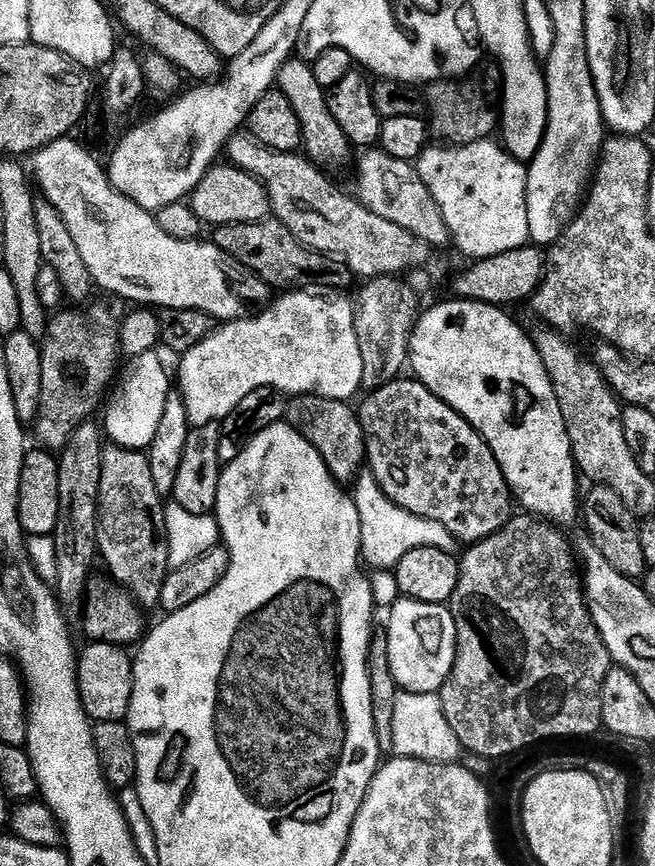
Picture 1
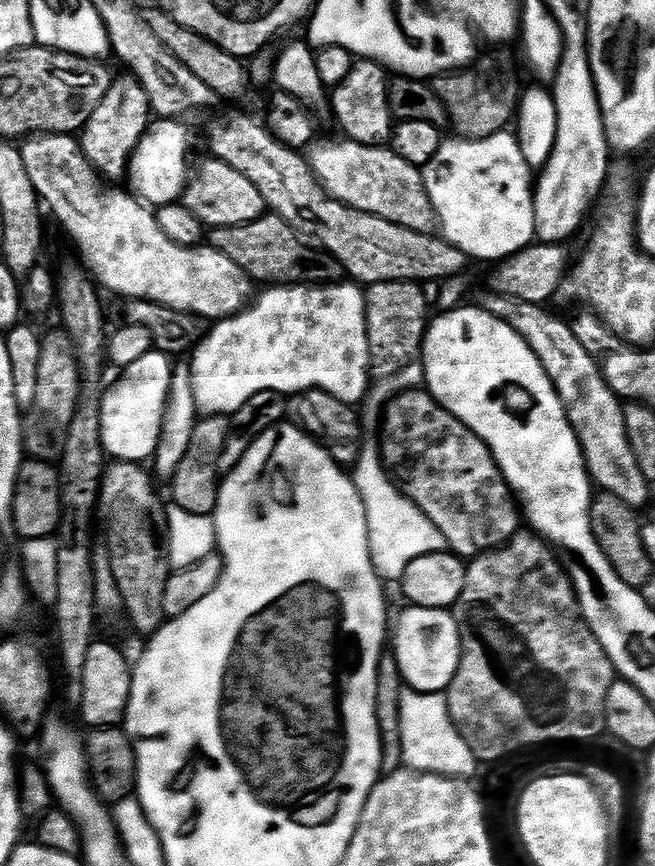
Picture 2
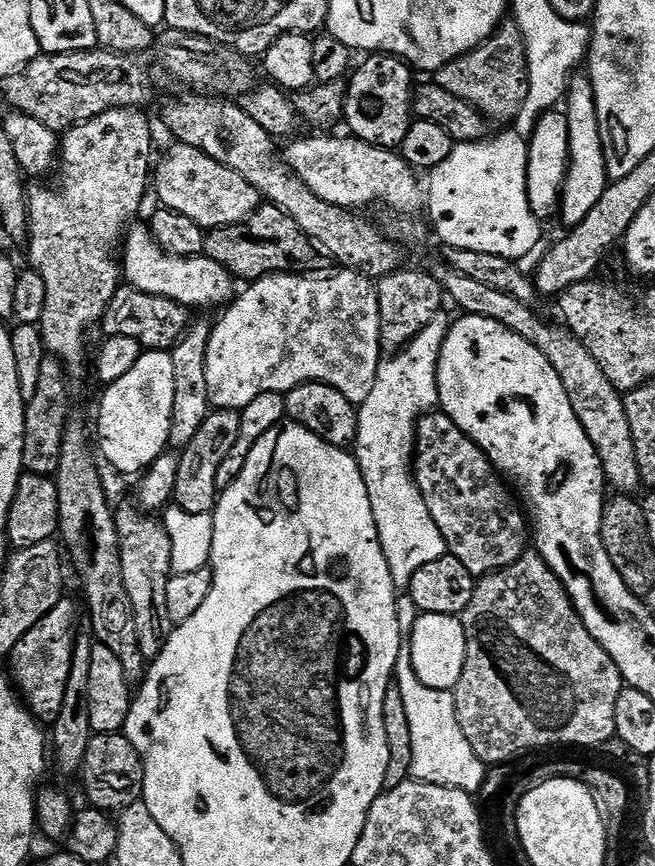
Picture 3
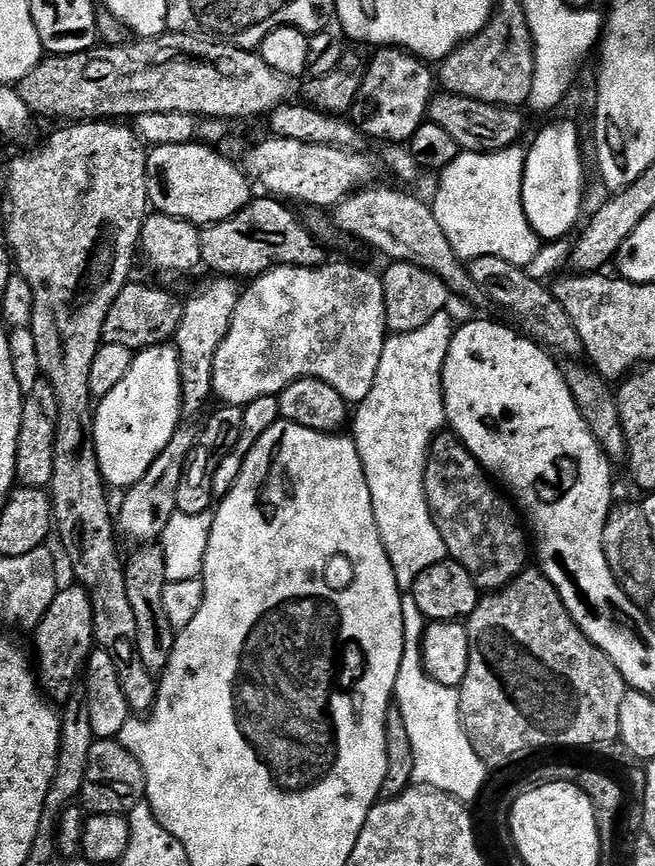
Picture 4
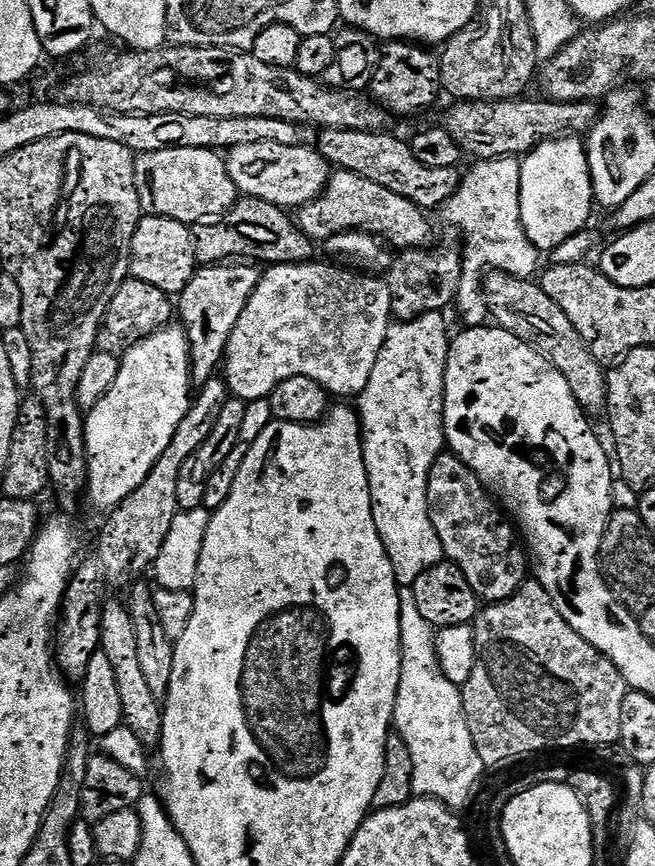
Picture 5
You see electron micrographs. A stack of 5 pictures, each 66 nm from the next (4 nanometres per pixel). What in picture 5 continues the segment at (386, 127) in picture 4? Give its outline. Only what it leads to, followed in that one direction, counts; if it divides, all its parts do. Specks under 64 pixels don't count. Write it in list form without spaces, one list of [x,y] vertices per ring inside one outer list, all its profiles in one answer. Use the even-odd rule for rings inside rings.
[[[408,42],[385,43],[379,49],[370,85],[371,99],[381,108],[393,108],[404,116],[418,115],[442,96],[439,55],[428,46],[417,47],[417,52],[412,48],[415,47]]]

